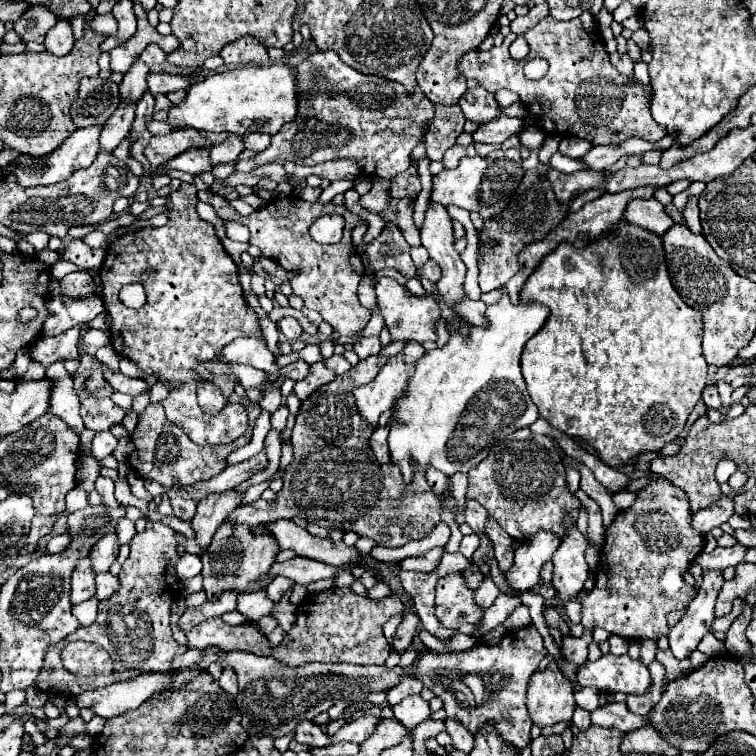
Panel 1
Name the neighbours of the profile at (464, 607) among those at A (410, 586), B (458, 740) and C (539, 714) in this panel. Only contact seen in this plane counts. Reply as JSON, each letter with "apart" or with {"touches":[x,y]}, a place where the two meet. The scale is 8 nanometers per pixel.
{"A":{"touches":[435,612]},"B":"apart","C":"apart"}

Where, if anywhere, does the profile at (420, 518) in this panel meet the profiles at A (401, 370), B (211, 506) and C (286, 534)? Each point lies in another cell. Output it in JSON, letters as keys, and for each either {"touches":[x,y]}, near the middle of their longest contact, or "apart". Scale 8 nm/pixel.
{"A":{"touches":[354,396]},"B":{"touches":[231,511]},"C":{"touches":[279,519]}}

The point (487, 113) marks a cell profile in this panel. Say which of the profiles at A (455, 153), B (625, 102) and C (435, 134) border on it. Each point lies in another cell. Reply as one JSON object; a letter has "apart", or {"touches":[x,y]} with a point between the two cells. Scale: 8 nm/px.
{"A":"apart","B":{"touches":[486,89]},"C":{"touches":[462,111]}}

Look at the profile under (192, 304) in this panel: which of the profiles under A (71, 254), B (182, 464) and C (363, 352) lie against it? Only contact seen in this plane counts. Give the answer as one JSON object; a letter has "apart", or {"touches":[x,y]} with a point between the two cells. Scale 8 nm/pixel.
{"A":{"touches":[103,259]},"B":{"touches":[198,443]},"C":"apart"}

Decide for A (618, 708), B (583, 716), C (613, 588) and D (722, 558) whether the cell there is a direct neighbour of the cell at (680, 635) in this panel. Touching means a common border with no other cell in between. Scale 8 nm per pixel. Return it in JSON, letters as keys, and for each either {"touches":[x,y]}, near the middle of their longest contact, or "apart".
{"A":"apart","B":"apart","C":{"touches":[690,601]},"D":{"touches":[714,569]}}

